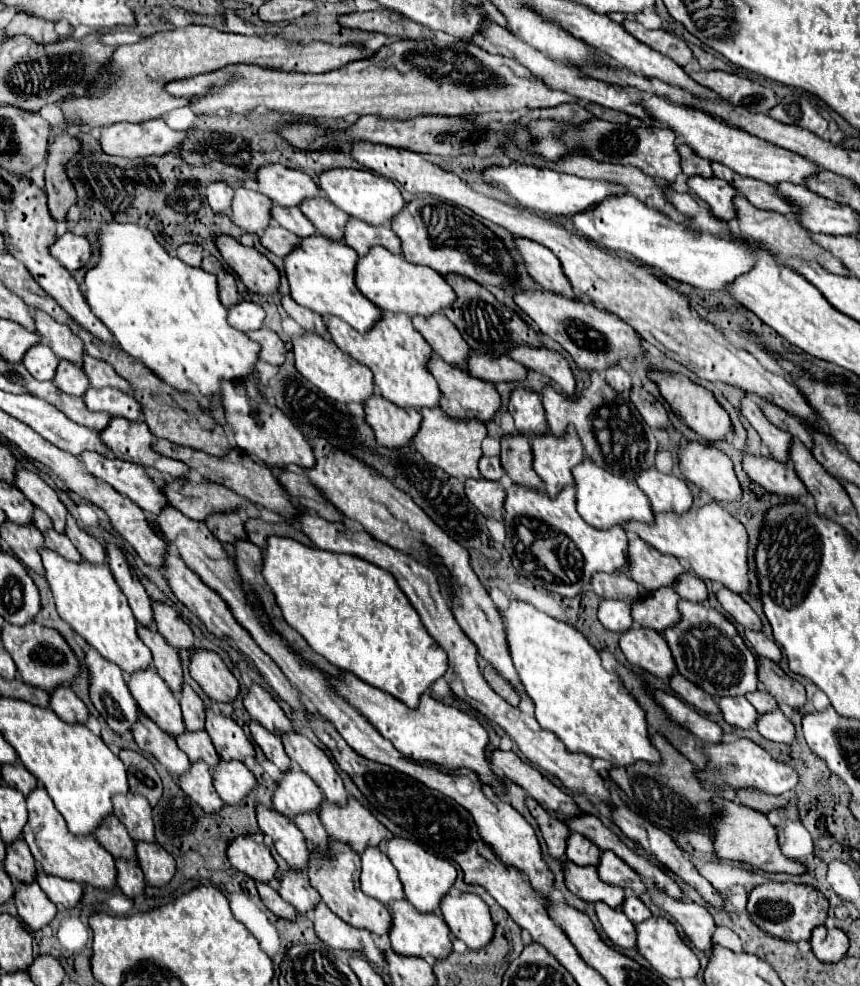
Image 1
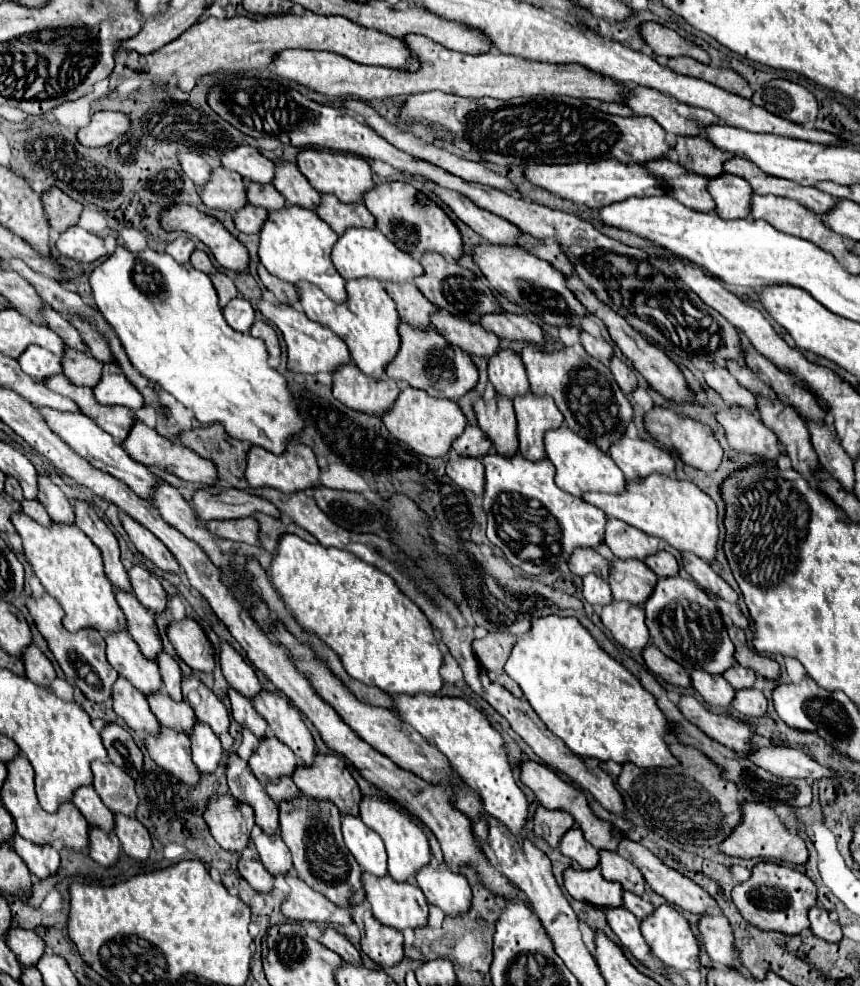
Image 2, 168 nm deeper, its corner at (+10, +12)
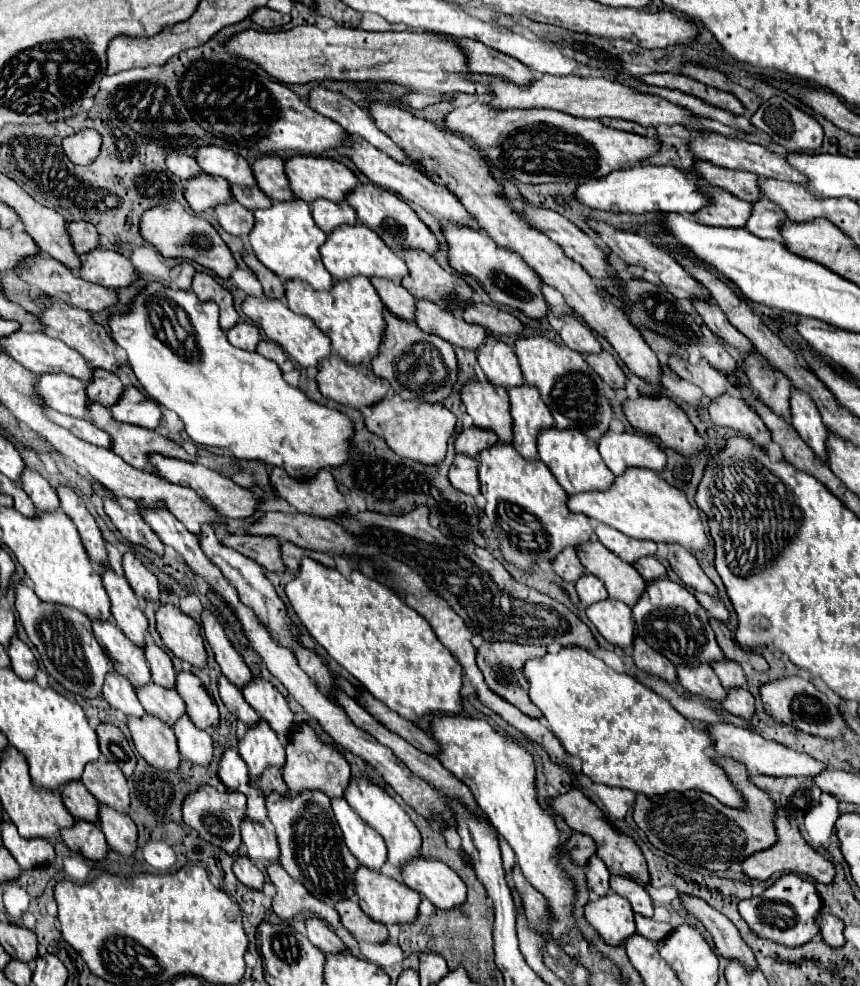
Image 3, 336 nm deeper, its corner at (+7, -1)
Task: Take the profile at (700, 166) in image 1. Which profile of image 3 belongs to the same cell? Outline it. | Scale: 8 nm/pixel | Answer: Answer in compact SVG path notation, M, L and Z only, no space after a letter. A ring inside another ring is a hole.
M698 160L694 164L694 170L700 174L704 184L724 188L746 202L754 202L754 200L762 198L762 190L758 188L760 176L756 176L752 172L726 170L726 168L720 168L720 166L714 166L710 162L702 162L702 160Z

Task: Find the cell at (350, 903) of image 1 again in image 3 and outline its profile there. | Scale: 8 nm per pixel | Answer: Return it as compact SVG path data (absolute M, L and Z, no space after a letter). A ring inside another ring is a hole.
M288 790L286 796L278 796L278 792L266 792L266 810L278 836L280 866L292 878L302 882L310 894L328 904L352 898L358 860L342 840L342 830L334 820L330 798L318 790Z

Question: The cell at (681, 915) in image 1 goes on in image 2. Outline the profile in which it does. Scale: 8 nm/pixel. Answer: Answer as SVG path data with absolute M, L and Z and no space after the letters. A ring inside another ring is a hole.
M699 915L697 927L699 927L699 939L703 941L709 957L721 967L735 967L737 959L731 953L733 937L729 921L725 917Z

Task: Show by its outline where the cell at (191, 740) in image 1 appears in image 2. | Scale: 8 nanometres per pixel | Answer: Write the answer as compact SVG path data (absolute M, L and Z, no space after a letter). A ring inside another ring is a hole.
M159 691L155 695L149 695L147 701L149 701L149 707L151 707L153 715L159 719L159 723L163 727L183 731L187 735L193 731L197 719L195 719L195 713L191 711L191 707L185 701L175 703L167 695L167 691Z

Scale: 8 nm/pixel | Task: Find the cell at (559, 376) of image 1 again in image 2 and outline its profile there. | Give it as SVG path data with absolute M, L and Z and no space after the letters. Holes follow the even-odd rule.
M499 313L499 315L485 315L481 319L481 325L495 333L499 339L509 339L509 341L525 341L533 343L537 347L545 345L545 337L539 325L531 323L523 315L513 315L513 313Z

